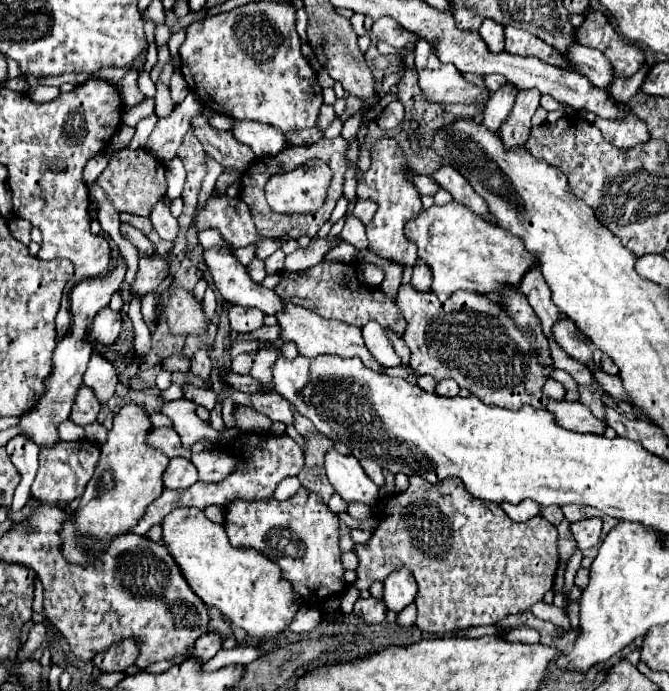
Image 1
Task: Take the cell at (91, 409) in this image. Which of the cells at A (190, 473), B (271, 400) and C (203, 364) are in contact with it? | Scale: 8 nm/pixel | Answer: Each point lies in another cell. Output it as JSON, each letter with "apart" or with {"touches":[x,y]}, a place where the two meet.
{"A":"apart","B":"apart","C":"apart"}

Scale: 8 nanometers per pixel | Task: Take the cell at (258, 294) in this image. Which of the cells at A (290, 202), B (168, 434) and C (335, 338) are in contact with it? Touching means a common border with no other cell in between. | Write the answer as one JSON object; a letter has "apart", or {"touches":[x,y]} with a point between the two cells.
{"A":"apart","B":"apart","C":{"touches":[283,310]}}

